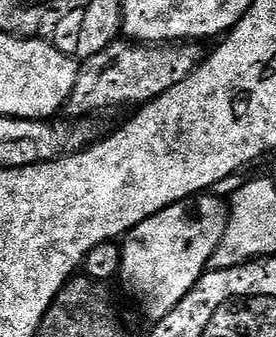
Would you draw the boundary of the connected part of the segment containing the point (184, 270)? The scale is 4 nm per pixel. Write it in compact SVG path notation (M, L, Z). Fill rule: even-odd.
M196 195L185 201L178 201L157 215L147 217L139 226L122 238L123 258L119 264L122 280L127 280L131 284L132 291L143 300L143 305L147 308L147 313L151 319L163 317L199 282L214 256L215 249L219 246L227 226L229 209L224 198L222 201L219 197L207 196L211 195Z

